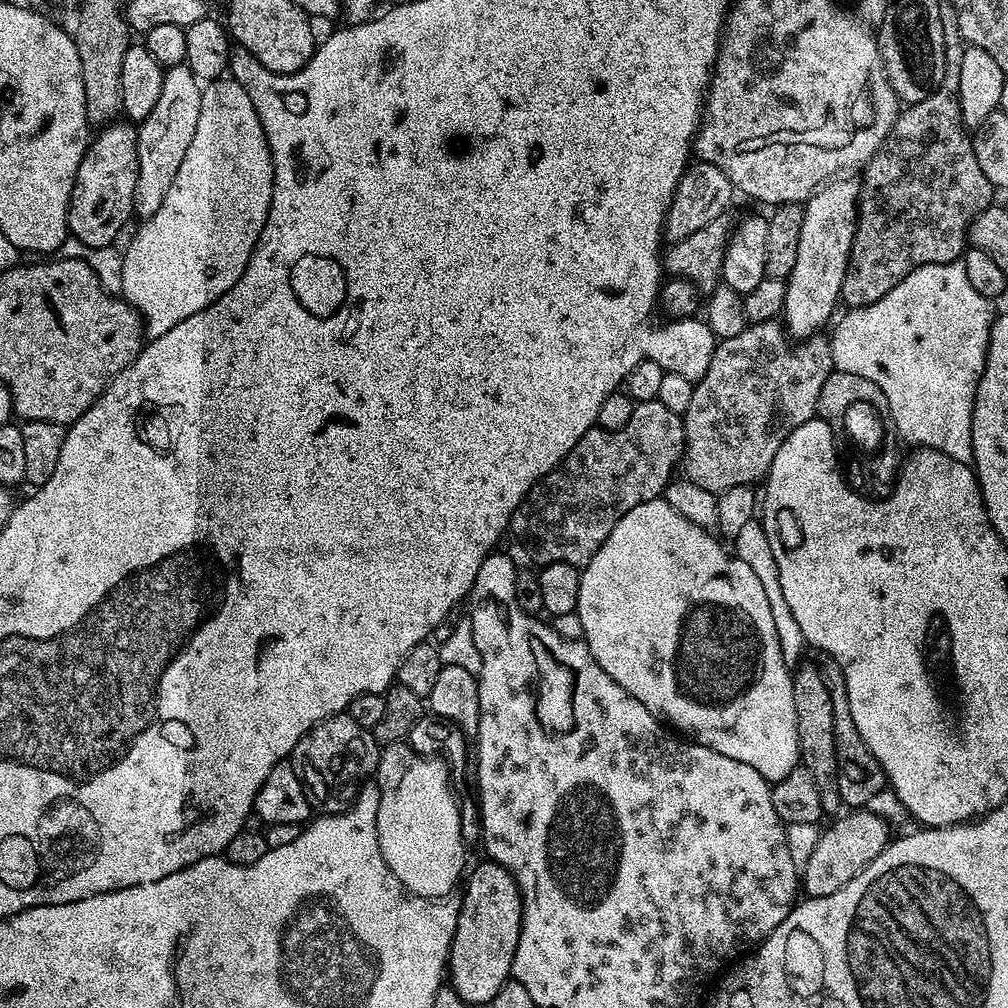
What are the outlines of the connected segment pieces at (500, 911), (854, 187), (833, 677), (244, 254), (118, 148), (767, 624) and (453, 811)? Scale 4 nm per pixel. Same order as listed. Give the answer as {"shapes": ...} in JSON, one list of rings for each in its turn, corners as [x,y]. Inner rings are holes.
{"shapes":[[[[488,858],[485,861],[481,868],[476,868],[473,872],[471,869],[467,873],[446,969],[450,977],[450,987],[469,1006],[491,1005],[498,990],[502,990],[502,986],[511,977],[524,913],[516,879],[495,860]]],[[[836,178],[816,189],[816,192],[804,204],[804,221],[802,234],[798,237],[798,258],[794,261],[794,270],[790,270],[786,281],[786,298],[782,324],[787,335],[793,341],[806,340],[821,331],[820,327],[833,319],[832,311],[836,304],[841,303],[840,291],[846,278],[848,259],[852,256],[852,243],[856,237],[856,221],[860,215],[860,185],[861,181],[848,180],[852,178]]],[[[824,656],[819,661],[820,676],[828,684],[830,690],[830,702],[834,706],[834,734],[836,735],[836,757],[838,758],[838,790],[840,799],[849,809],[860,810],[868,804],[880,791],[885,791],[886,777],[884,771],[880,769],[878,758],[870,754],[866,742],[858,734],[854,722],[850,718],[850,706],[848,705],[848,695],[844,685],[844,670],[838,662],[834,662],[832,656]]],[[[221,78],[205,83],[200,93],[202,106],[198,114],[198,130],[194,130],[194,138],[186,149],[186,158],[182,158],[182,166],[178,166],[178,174],[174,174],[174,182],[170,182],[170,190],[166,190],[166,198],[152,216],[143,221],[144,224],[132,236],[128,249],[123,249],[122,255],[122,296],[137,312],[140,313],[145,337],[161,336],[173,326],[178,326],[182,318],[190,318],[190,314],[198,314],[198,310],[206,310],[230,286],[234,286],[242,278],[246,266],[250,262],[250,254],[260,237],[262,226],[266,222],[266,214],[270,210],[272,201],[272,155],[266,142],[266,134],[262,130],[262,122],[258,122],[258,114],[254,110],[254,102],[250,102],[250,94],[238,86],[238,82],[231,78]]],[[[113,122],[103,125],[91,137],[78,174],[68,207],[68,230],[75,239],[91,248],[115,245],[116,235],[124,228],[128,215],[133,215],[134,186],[138,182],[138,138],[131,123]]],[[[662,498],[642,502],[642,506],[634,506],[634,510],[623,516],[614,526],[614,530],[610,530],[610,538],[602,542],[594,558],[590,558],[590,562],[583,565],[576,607],[584,631],[582,639],[594,662],[598,662],[598,666],[602,666],[602,670],[606,670],[606,674],[610,674],[610,678],[614,678],[614,682],[622,686],[622,690],[638,698],[638,702],[642,702],[646,710],[667,722],[677,733],[683,734],[689,741],[714,749],[718,754],[726,754],[726,758],[734,758],[734,762],[746,762],[746,766],[754,766],[754,770],[758,770],[762,778],[775,782],[786,778],[786,774],[790,774],[800,764],[798,714],[794,710],[792,685],[794,676],[780,649],[774,614],[770,614],[772,600],[766,590],[762,590],[758,574],[754,574],[754,570],[750,570],[750,566],[746,566],[746,562],[739,560],[729,549],[727,552],[719,542],[721,543],[709,529],[690,522]]],[[[407,742],[385,744],[376,764],[374,783],[380,788],[378,842],[394,878],[413,896],[439,898],[451,893],[466,872],[466,845],[460,833],[458,796],[452,793],[447,763],[435,756],[418,754]]]]}

